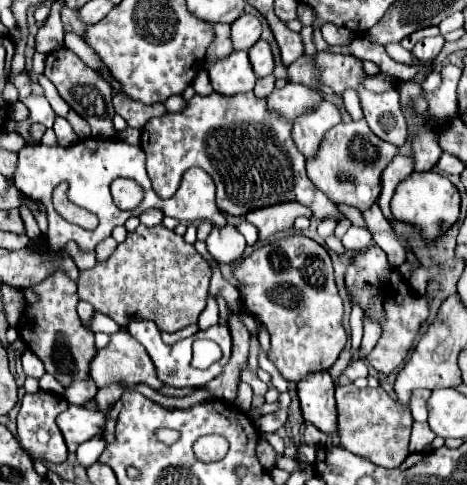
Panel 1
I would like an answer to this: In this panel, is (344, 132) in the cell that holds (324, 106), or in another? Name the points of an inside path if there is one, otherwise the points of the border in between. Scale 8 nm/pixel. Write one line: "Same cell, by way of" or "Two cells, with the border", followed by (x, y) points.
Two cells, with the border (306, 158), (313, 158), (316, 152), (318, 152), (319, 145), (322, 144), (323, 137), (326, 136), (327, 131), (342, 122)

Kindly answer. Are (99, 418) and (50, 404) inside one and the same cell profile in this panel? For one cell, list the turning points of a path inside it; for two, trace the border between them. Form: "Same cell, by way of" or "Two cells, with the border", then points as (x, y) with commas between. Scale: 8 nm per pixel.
Two cells, with the border (68, 454), (66, 441), (57, 425), (56, 418), (63, 411), (66, 411), (70, 404)

